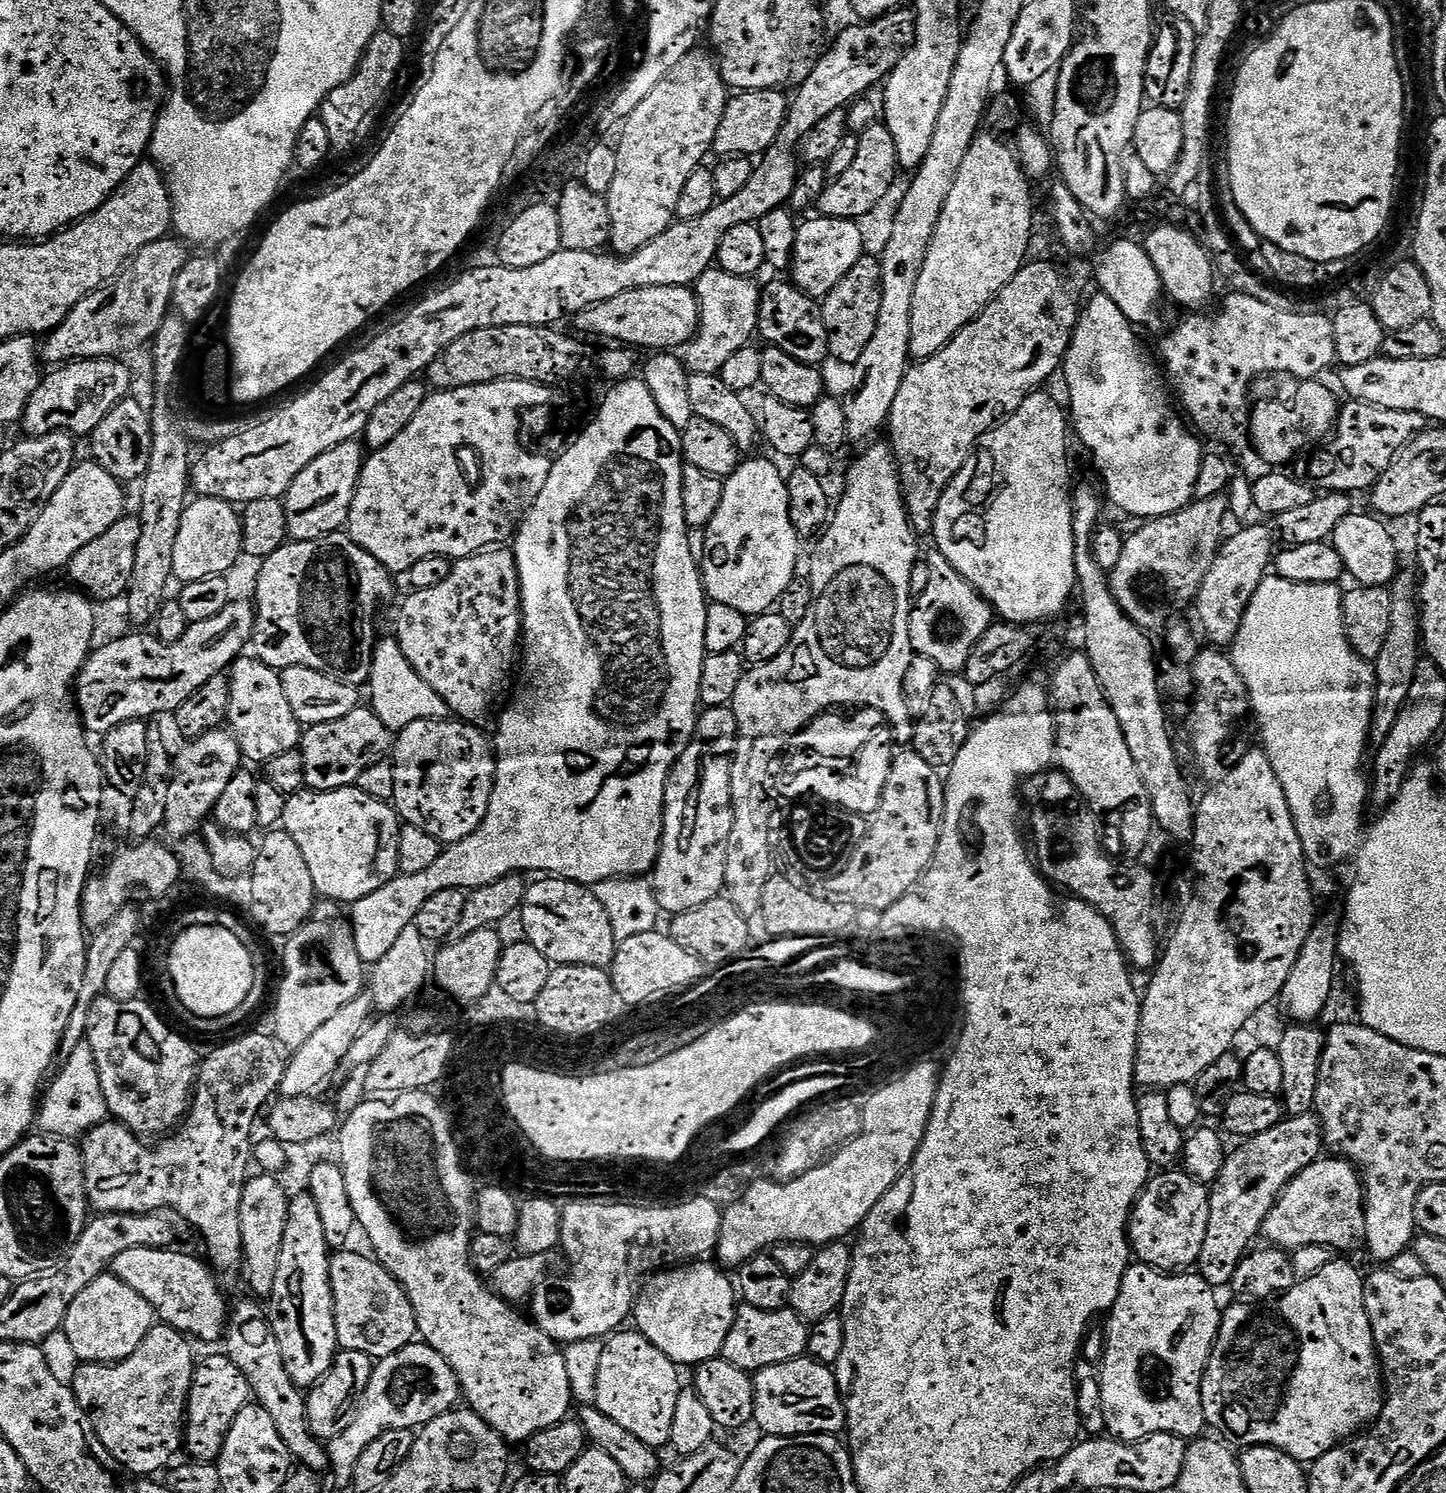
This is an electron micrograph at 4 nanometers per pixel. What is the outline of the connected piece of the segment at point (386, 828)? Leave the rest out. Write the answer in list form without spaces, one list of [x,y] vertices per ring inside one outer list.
[[[358,786],[329,792],[293,792],[288,796],[282,821],[283,831],[298,842],[298,850],[302,850],[306,866],[310,866],[310,878],[314,878],[317,897],[341,900],[344,906],[350,906],[358,898],[366,898],[366,894],[374,894],[374,890],[382,890],[382,886],[400,872],[398,844],[401,827],[400,814],[389,801],[370,798],[370,794]]]

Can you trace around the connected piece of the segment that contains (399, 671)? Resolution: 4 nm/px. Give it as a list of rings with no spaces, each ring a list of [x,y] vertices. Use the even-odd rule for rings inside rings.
[[[394,638],[381,639],[376,645],[374,662],[372,663],[372,677],[368,679],[367,691],[372,691],[370,707],[378,714],[378,718],[388,727],[389,733],[399,734],[403,728],[410,726],[410,722],[418,722],[424,714],[436,714],[441,711],[440,695],[434,691],[425,691],[424,701],[420,704],[420,688],[422,681],[415,667],[404,656],[400,643]]]

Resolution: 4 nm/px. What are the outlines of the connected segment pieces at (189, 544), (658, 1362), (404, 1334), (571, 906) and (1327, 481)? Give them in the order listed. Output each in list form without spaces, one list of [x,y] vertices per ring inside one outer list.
[[[199,497],[194,506],[184,509],[181,516],[178,538],[174,542],[173,577],[177,581],[180,579],[181,585],[186,585],[202,578],[231,573],[243,551],[240,512],[226,500]]]
[[[617,1330],[603,1341],[604,1349],[602,1350],[602,1362],[598,1362],[598,1394],[596,1395],[596,1403],[594,1406],[598,1410],[602,1410],[602,1414],[606,1414],[606,1418],[612,1419],[613,1422],[618,1422],[618,1426],[624,1427],[625,1430],[630,1430],[630,1434],[634,1434],[634,1438],[646,1442],[646,1446],[660,1450],[663,1449],[663,1444],[667,1445],[672,1439],[672,1431],[674,1430],[674,1409],[678,1407],[678,1398],[682,1391],[682,1383],[680,1384],[681,1369],[673,1360],[666,1358],[666,1354],[662,1354],[662,1350],[658,1350],[658,1346],[651,1344],[640,1331],[624,1331],[625,1330]]]
[[[337,1251],[330,1266],[336,1343],[343,1351],[361,1352],[373,1358],[394,1354],[418,1336],[410,1298],[379,1260],[348,1251]]]
[[[540,878],[537,884],[528,884],[528,893],[520,906],[518,920],[524,923],[527,943],[533,944],[553,965],[585,964],[595,968],[607,969],[611,965],[618,941],[614,938],[614,930],[610,930],[610,918],[606,910],[602,910],[602,902],[598,902],[595,891],[591,887],[577,884],[575,880],[563,878]]]
[[[1345,403],[1330,439],[1309,462],[1307,479],[1325,493],[1367,493],[1376,485],[1381,474],[1390,470],[1393,459],[1399,456],[1415,436],[1422,434],[1429,424],[1430,421],[1422,414],[1386,410],[1373,404]]]

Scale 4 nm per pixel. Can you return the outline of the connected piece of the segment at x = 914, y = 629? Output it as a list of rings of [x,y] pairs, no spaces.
[[[937,555],[935,559],[931,561],[930,586],[914,600],[910,642],[917,657],[925,656],[944,672],[960,674],[967,666],[971,652],[993,625],[994,609],[969,580],[962,578],[962,574],[950,566],[945,556]]]

